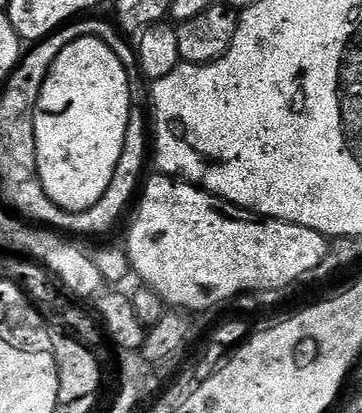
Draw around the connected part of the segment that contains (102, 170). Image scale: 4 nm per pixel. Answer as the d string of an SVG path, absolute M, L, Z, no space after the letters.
M93 37L73 40L57 56L35 109L39 179L53 204L69 212L93 208L121 160L133 103L133 83L109 44Z

